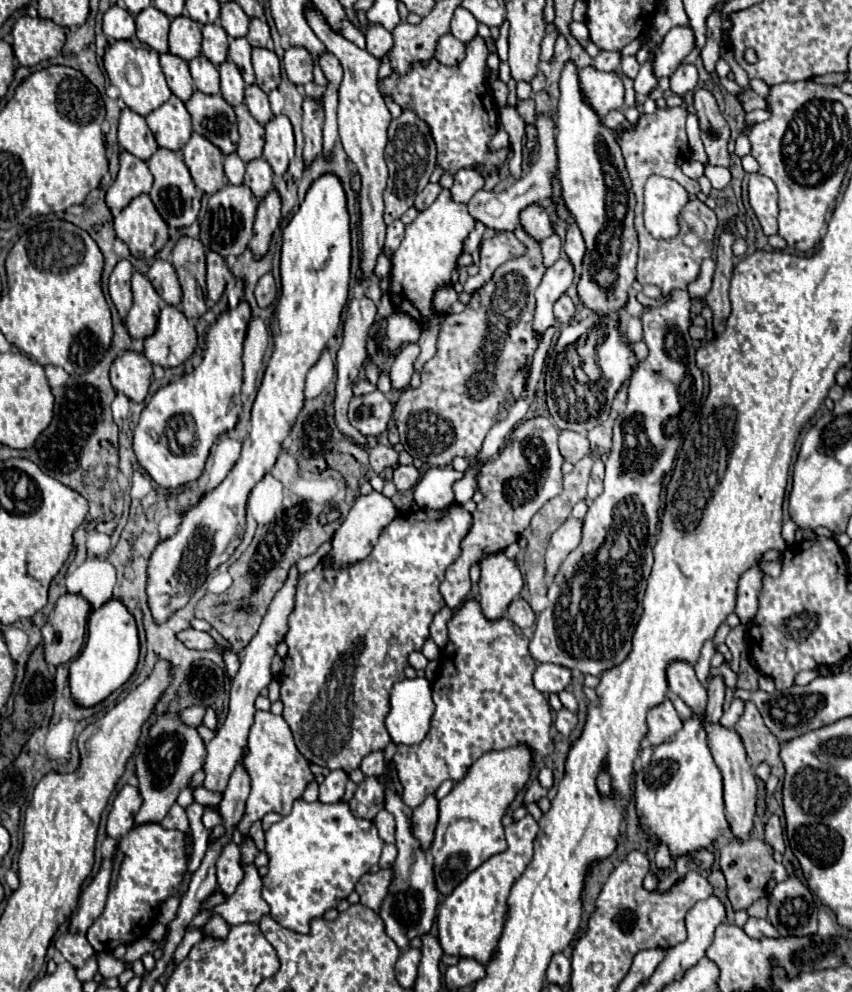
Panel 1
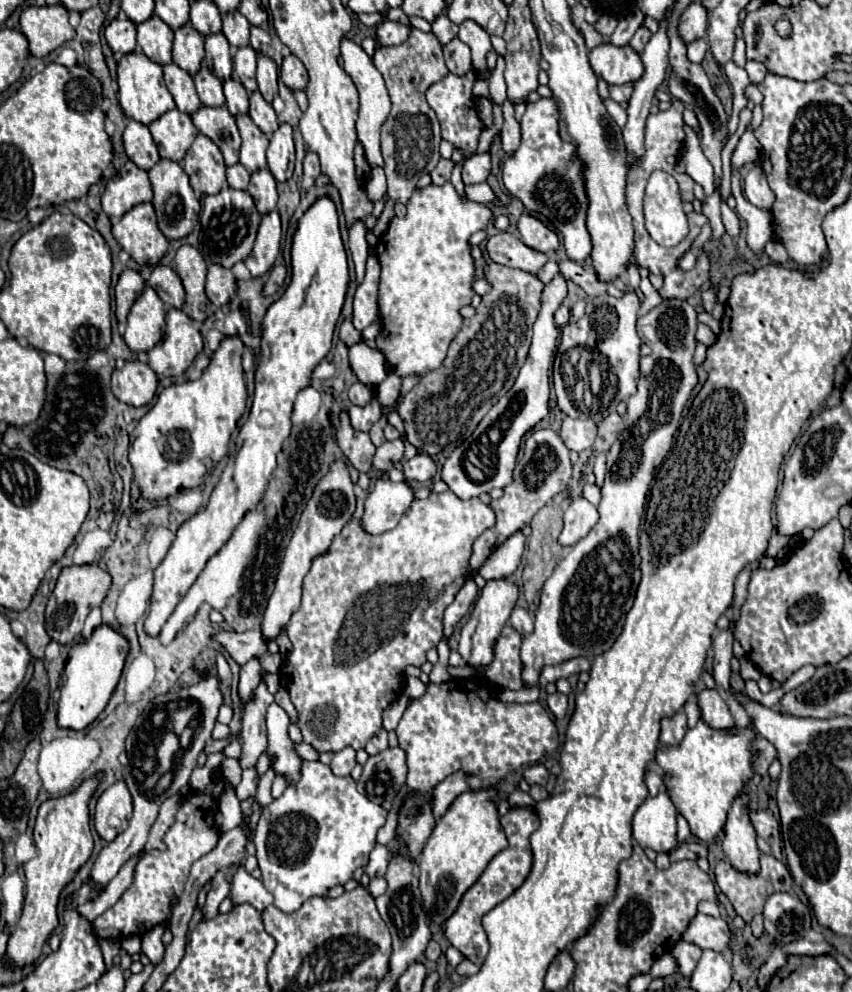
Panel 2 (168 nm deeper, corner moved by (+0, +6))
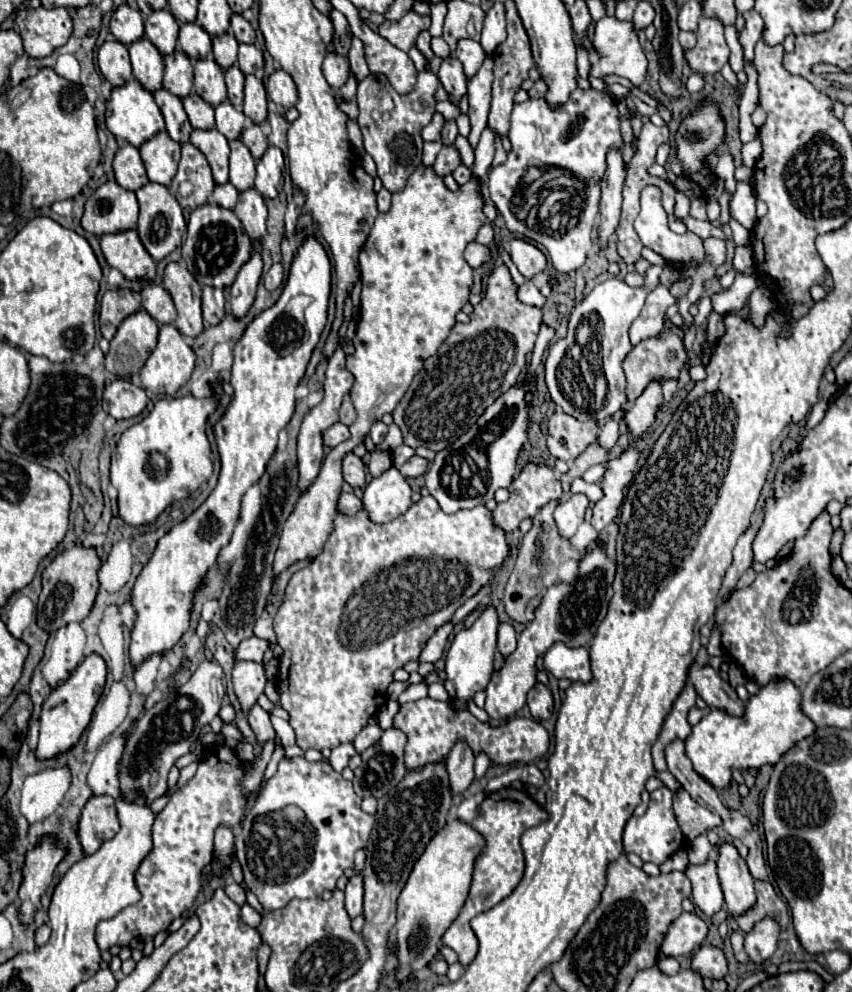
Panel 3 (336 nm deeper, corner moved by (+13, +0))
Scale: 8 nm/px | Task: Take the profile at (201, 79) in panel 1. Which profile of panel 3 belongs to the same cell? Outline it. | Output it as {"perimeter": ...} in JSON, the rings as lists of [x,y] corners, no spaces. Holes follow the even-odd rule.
{"perimeter":[[[199,94],[185,96],[183,106],[185,106],[185,112],[187,112],[193,128],[215,128],[213,106],[207,104]]]}

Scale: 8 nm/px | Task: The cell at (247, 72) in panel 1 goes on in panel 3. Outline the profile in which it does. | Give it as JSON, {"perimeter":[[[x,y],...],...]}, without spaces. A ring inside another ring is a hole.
{"perimeter":[[[233,64],[231,68],[225,70],[225,84],[227,84],[227,92],[229,92],[229,102],[241,110],[243,104],[243,82],[245,82],[245,74],[239,70],[237,64]]]}

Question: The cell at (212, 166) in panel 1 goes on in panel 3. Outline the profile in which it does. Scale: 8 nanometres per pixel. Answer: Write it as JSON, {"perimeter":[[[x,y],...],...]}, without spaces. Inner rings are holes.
{"perimeter":[[[191,142],[183,144],[179,170],[169,190],[177,196],[177,201],[183,208],[193,210],[207,202],[213,188],[215,188],[215,180],[211,176],[211,168],[205,154]]]}

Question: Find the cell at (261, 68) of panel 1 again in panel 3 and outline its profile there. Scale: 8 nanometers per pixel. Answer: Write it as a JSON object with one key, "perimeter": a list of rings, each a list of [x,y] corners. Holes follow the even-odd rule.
{"perimeter":[[[253,74],[245,78],[245,116],[259,124],[267,118],[267,92],[261,80],[257,80]]]}

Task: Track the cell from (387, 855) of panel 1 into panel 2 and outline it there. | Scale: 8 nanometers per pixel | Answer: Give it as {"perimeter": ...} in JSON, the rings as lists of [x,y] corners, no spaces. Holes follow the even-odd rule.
{"perimeter":[[[376,846],[370,854],[370,860],[366,864],[366,874],[370,878],[376,878],[376,876],[384,876],[386,874],[386,868],[388,868],[388,860],[390,860],[390,854],[388,854],[388,848],[386,846]]]}

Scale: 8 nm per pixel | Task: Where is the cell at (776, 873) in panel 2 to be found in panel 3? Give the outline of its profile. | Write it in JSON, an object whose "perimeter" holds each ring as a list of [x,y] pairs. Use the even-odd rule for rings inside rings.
{"perimeter":[[[755,880],[755,892],[757,892],[757,902],[747,912],[743,912],[743,916],[731,916],[731,920],[743,932],[751,932],[753,924],[765,916],[775,918],[781,924],[781,928],[785,928],[789,922],[789,910],[787,910],[787,904],[781,900],[781,896],[771,886],[771,882]]]}

